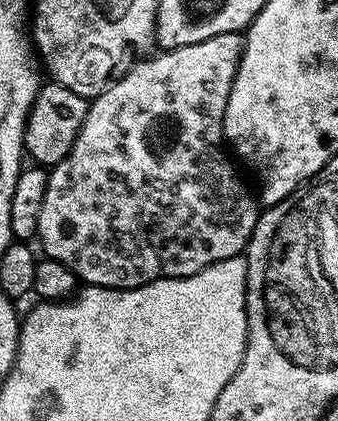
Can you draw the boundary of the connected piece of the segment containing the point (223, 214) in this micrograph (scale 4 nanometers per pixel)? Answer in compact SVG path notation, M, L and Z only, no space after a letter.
M238 33L222 34L213 36L209 40L201 40L197 44L159 52L156 58L151 58L148 62L137 63L124 78L116 77L107 89L97 95L88 105L83 127L79 129L79 134L75 137L73 148L56 166L50 167L47 176L45 200L41 204L41 216L37 220L37 242L43 245L42 253L46 257L65 264L65 268L74 272L80 283L89 286L126 288L152 282L154 278L184 278L201 272L203 267L209 264L229 260L246 251L247 241L251 239L251 233L255 227L257 202L252 191L250 194L246 184L235 175L234 164L236 163L232 161L228 151L223 147L225 104L229 100L231 85L239 67L239 57L243 54L243 44L244 39Z

